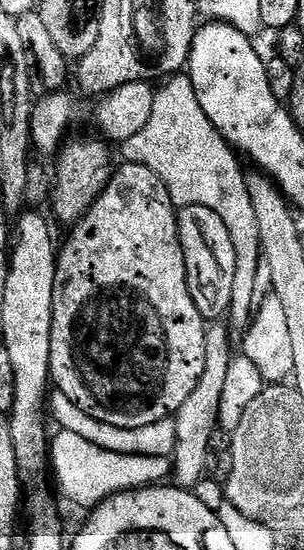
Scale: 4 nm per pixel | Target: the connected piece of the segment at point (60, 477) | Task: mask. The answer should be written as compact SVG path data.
M58 430L55 433L50 443L48 464L63 498L70 500L71 505L77 506L82 500L94 500L100 505L121 492L161 485L165 481L162 479L171 475L172 460L169 456L118 454L95 446L93 442L88 442L88 438L80 438L80 434L72 434L72 430Z

